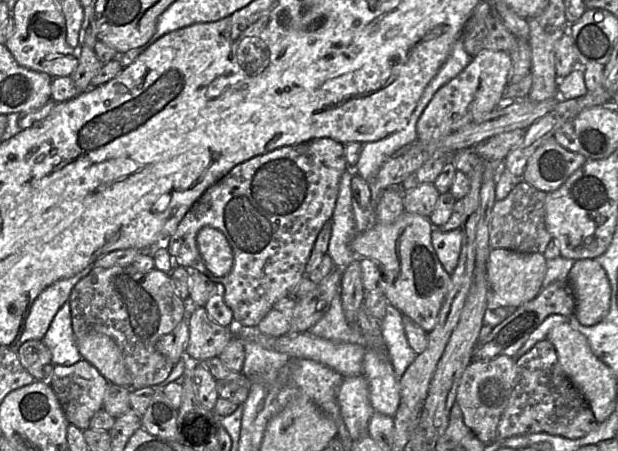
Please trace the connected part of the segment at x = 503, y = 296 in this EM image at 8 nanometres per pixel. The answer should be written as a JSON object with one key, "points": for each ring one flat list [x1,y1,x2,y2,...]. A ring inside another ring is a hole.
{"points":[[491,249,487,261,488,309,519,307,534,299,543,288,547,259,541,253,525,253,514,250]]}

